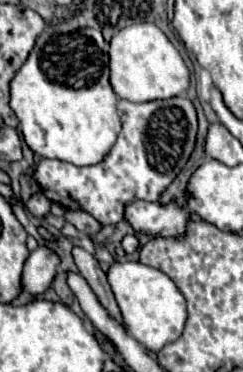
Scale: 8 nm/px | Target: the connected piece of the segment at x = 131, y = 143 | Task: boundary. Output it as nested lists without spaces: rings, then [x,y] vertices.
[[[183,96],[145,104],[119,100],[117,110],[121,132],[109,154],[99,164],[79,168],[63,160],[43,158],[35,166],[35,180],[51,202],[65,210],[85,210],[101,224],[119,224],[125,206],[131,202],[157,202],[187,164],[197,134],[195,108]]]

